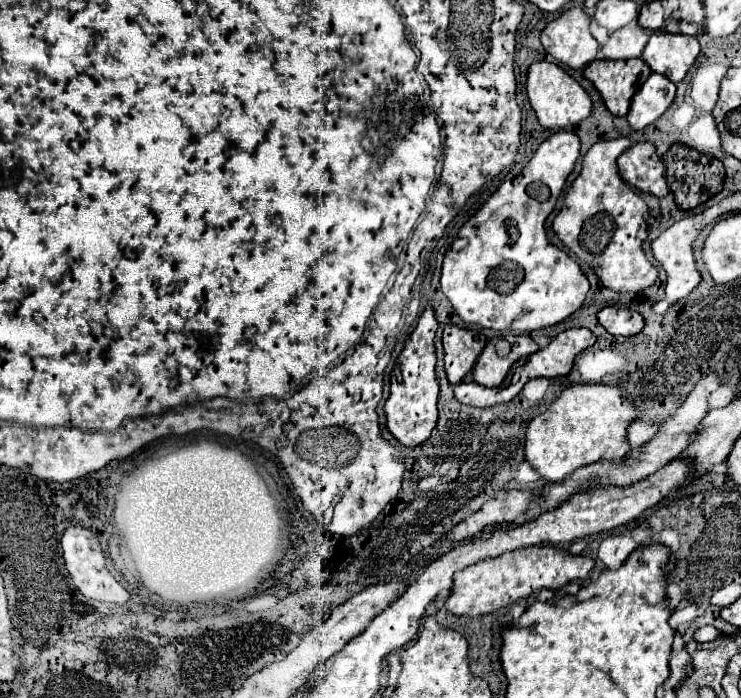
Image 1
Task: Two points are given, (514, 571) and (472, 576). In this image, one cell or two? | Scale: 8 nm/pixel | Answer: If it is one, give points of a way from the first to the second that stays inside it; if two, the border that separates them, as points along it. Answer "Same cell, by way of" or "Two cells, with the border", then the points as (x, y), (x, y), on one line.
Same cell, by way of (486, 569)

